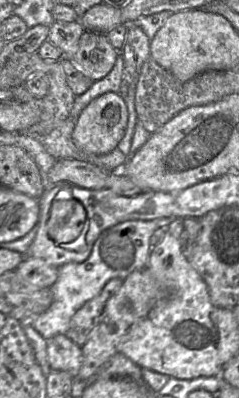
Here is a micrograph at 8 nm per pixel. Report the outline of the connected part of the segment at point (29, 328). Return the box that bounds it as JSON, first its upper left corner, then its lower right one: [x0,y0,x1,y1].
[22,217,177,377]

